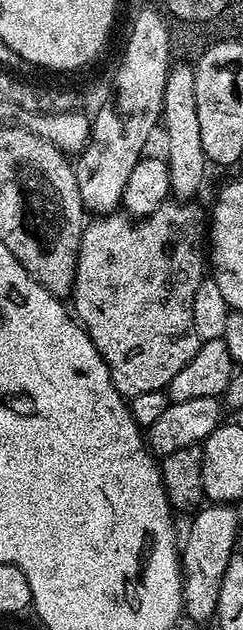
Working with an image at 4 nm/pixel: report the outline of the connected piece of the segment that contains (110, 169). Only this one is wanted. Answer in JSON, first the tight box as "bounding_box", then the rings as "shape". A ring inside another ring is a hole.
{"bounding_box":[74,76,148,214],"shape":[[[113,76],[109,112],[92,123],[91,140],[82,149],[74,164],[82,205],[90,214],[114,214],[119,211],[124,185],[128,183],[128,177],[132,175],[132,166],[136,166],[139,160],[143,159],[148,148],[147,144],[128,144],[126,128],[124,128],[122,120],[118,120],[118,118],[144,118],[144,102],[140,104],[140,100],[138,100],[136,104],[132,104],[130,96],[124,96],[124,88],[120,88],[120,76]],[[132,106],[138,106],[136,112],[132,112],[134,110]]]}

